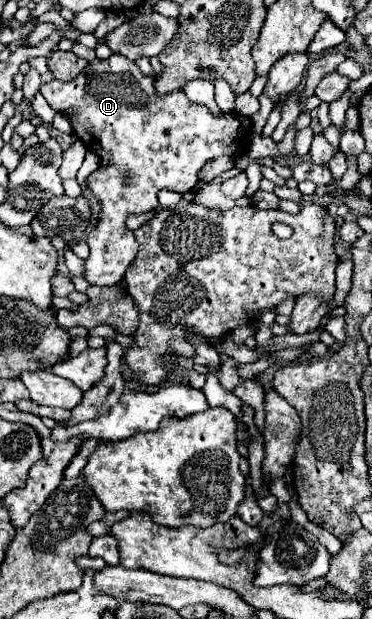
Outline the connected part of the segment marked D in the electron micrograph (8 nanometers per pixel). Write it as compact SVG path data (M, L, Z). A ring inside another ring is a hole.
M112 54L106 60L98 60L98 58L92 60L84 68L82 76L76 76L70 82L54 78L50 84L44 84L40 88L40 94L54 110L70 118L78 138L86 144L88 150L94 150L100 156L100 168L88 178L88 186L102 202L102 218L98 220L98 226L88 234L86 240L90 246L90 256L86 258L86 276L84 276L90 284L96 286L116 286L124 278L124 272L130 266L130 262L134 260L138 244L134 236L126 230L128 216L138 216L156 210L158 192L162 188L172 188L174 192L180 194L190 192L190 188L198 180L202 166L208 160L218 158L222 154L240 156L250 142L250 130L252 130L250 118L242 120L242 116L238 116L236 112L214 118L206 106L190 102L182 90L174 94L166 94L166 98L158 98L154 94L154 78L144 76L140 68L122 54ZM124 176L130 176L134 184L126 186L122 182Z

